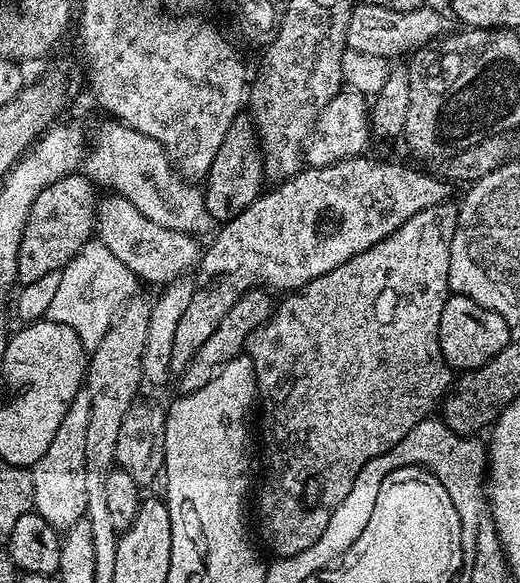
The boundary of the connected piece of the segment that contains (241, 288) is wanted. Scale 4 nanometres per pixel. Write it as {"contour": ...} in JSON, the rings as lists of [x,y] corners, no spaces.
{"contour":[[[358,157],[355,159],[344,159],[343,161],[332,163],[326,167],[306,166],[304,169],[298,171],[297,174],[289,176],[288,179],[280,180],[276,185],[273,185],[273,188],[270,186],[268,190],[257,196],[257,200],[252,205],[247,209],[243,209],[243,213],[239,213],[239,217],[229,220],[228,223],[220,228],[221,232],[210,241],[209,248],[206,251],[204,248],[203,254],[200,256],[195,268],[197,283],[195,282],[195,286],[193,287],[191,301],[187,305],[187,310],[184,311],[178,328],[175,329],[175,342],[171,348],[171,361],[169,362],[170,372],[180,373],[187,369],[191,357],[195,357],[195,353],[201,348],[203,341],[207,341],[207,337],[211,337],[211,333],[215,333],[215,329],[219,329],[219,321],[223,321],[223,317],[227,317],[227,313],[231,313],[231,309],[239,301],[239,297],[243,297],[248,291],[254,290],[256,287],[268,289],[270,292],[281,291],[280,293],[298,291],[303,285],[315,281],[315,277],[323,277],[323,273],[331,273],[331,269],[343,265],[343,261],[347,261],[351,257],[355,257],[359,253],[371,249],[371,245],[383,241],[383,237],[395,233],[395,229],[399,229],[399,225],[403,225],[403,221],[415,217],[415,213],[423,213],[423,209],[431,209],[435,205],[446,202],[450,198],[449,190],[451,190],[451,187],[444,178],[438,177],[436,179],[433,175],[424,175],[423,172],[416,171],[413,167],[404,167],[401,163],[380,163],[377,159],[369,158]]]}

